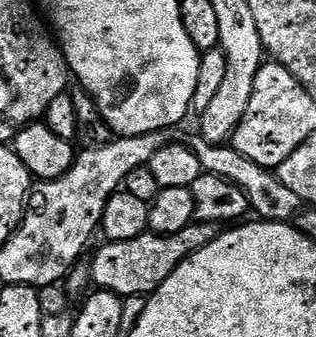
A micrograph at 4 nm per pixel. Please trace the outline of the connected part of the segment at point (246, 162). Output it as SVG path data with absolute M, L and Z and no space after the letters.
M192 132L192 135L186 138L186 145L192 149L194 156L198 156L203 173L222 176L222 180L230 180L230 184L242 188L242 192L248 198L248 209L257 219L265 222L291 223L300 213L300 198L288 185L282 184L276 170L262 168L262 164L254 164L254 160L242 156L242 152L238 152L230 144L211 142L198 132Z

